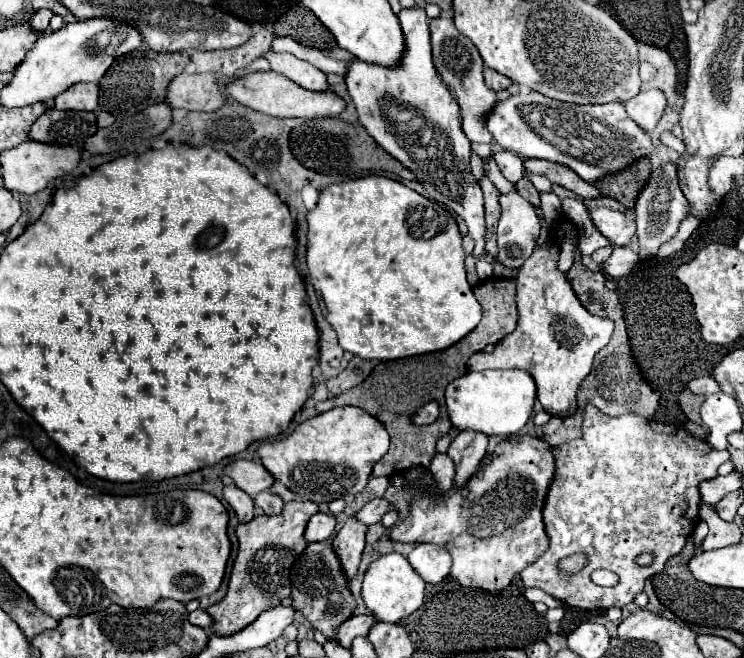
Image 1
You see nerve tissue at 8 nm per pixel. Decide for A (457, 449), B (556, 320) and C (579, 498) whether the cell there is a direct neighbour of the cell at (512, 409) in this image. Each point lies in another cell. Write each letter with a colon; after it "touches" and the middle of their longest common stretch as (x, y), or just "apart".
A: touches (476, 432)
B: touches (511, 368)
C: apart

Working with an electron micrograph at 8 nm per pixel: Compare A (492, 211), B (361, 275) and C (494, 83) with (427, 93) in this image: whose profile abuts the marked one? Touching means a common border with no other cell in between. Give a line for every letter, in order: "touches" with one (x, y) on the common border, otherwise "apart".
A: touches (483, 209)
B: touches (440, 205)
C: apart

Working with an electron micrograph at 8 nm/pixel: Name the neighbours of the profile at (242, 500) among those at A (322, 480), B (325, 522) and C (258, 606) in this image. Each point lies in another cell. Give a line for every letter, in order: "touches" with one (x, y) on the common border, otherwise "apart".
A: apart
B: apart
C: touches (247, 521)

